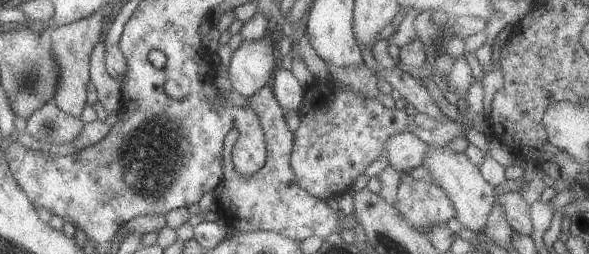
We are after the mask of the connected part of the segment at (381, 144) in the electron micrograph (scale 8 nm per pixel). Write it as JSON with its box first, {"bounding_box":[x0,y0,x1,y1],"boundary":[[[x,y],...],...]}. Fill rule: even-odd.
{"bounding_box":[292,76,484,200],"boundary":[[[316,76],[311,86],[307,87],[307,94],[302,104],[300,114],[303,126],[295,131],[296,148],[292,158],[292,166],[296,170],[298,182],[304,190],[314,194],[316,198],[328,200],[338,198],[341,194],[353,194],[352,184],[359,176],[366,174],[366,170],[384,154],[388,141],[394,133],[414,131],[425,140],[429,146],[448,146],[454,138],[466,138],[465,131],[472,126],[478,116],[484,117],[484,86],[483,79],[472,78],[470,88],[466,92],[466,108],[459,110],[459,120],[452,120],[446,116],[444,122],[432,120],[428,114],[413,111],[390,109],[377,98],[370,98],[363,92],[344,89],[340,81],[331,76],[326,79]]]}

